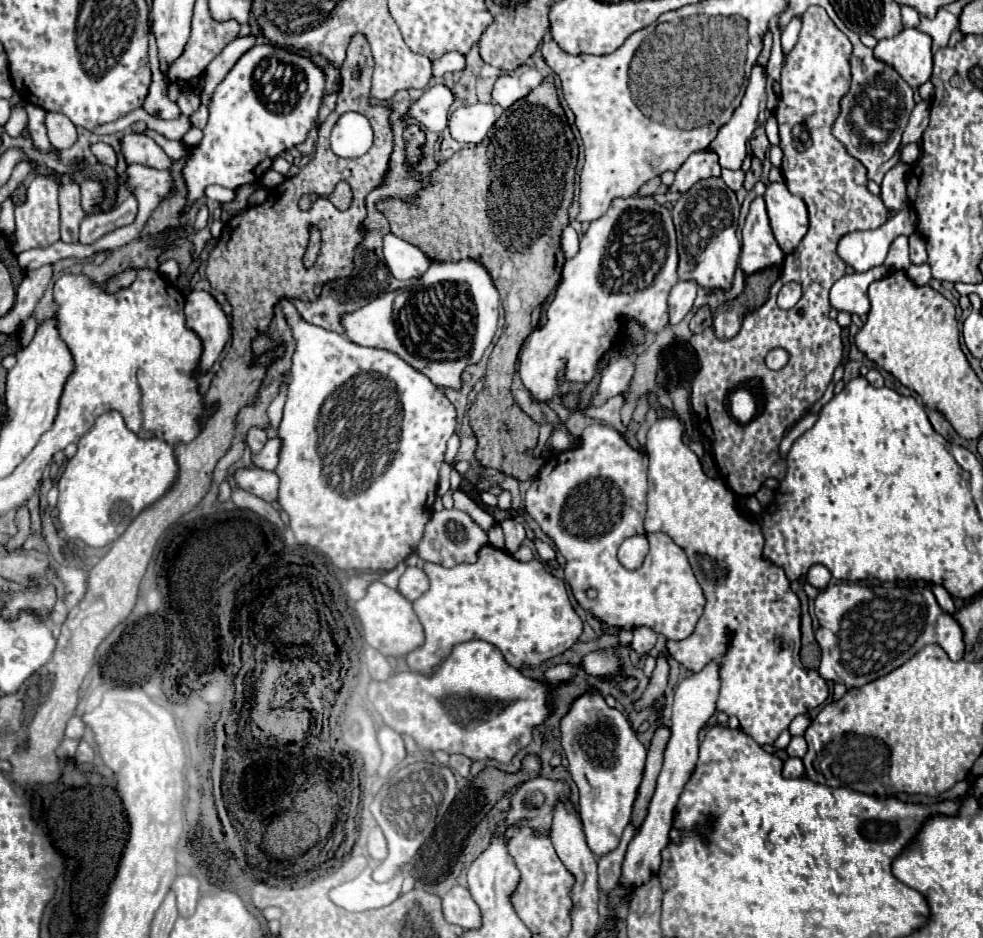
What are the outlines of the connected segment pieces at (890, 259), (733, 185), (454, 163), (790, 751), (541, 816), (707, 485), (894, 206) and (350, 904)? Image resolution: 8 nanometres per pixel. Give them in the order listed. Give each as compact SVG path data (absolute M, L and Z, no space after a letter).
M898 236L892 246L890 252L886 256L886 268L908 268L910 266L910 258L908 258L908 238L906 236Z
M722 170L722 180L726 182L726 186L728 186L730 190L738 192L738 190L742 188L742 184L744 184L744 172L742 172L742 170L736 170L736 172L732 172L732 170Z
M548 76L526 98L506 108L480 144L458 150L438 166L434 184L420 190L416 206L400 200L378 204L390 220L392 234L420 248L430 260L458 262L472 258L490 272L500 292L506 324L490 354L484 388L470 406L468 416L478 438L476 458L480 464L500 468L518 480L534 478L542 462L524 458L524 450L536 444L538 424L514 402L510 384L520 346L532 332L532 310L560 282L564 266L560 234L570 222L568 208L574 198L576 162L578 144L558 102L554 78Z
M794 736L792 740L790 740L790 744L788 744L788 748L786 748L786 754L788 756L798 756L798 758L802 758L804 756L804 738L802 736Z
M532 778L520 784L512 794L512 808L508 812L506 824L526 820L526 824L534 826L538 832L550 830L554 806L564 798L570 798L568 784L552 782L546 778Z
M670 416L670 418L660 418L658 422L654 422L648 430L648 440L646 440L646 454L650 458L650 466L648 466L648 484L650 484L650 490L648 490L648 514L646 514L646 522L644 522L644 528L646 532L664 532L668 534L684 552L686 556L690 558L690 566L694 570L694 576L698 580L698 584L702 586L704 590L704 598L706 598L706 608L704 608L704 614L700 616L694 632L684 638L684 640L666 640L666 652L670 658L674 658L676 662L680 662L684 668L688 668L690 672L700 672L706 664L710 662L716 662L718 664L718 674L720 674L720 694L718 694L718 710L726 712L726 714L734 714L738 720L740 720L740 728L752 736L760 746L764 744L772 744L790 724L790 720L798 714L806 714L808 710L816 708L816 706L822 706L828 698L828 686L826 686L826 680L818 674L818 670L810 670L810 668L804 668L802 662L800 662L800 600L798 596L790 590L790 582L784 574L782 568L778 568L776 564L772 564L770 560L766 560L762 556L762 548L764 548L764 536L762 536L762 526L758 522L752 522L752 520L746 520L738 514L738 510L734 508L734 494L730 492L730 488L722 482L722 480L714 480L714 478L708 478L700 466L700 460L698 456L682 442L682 434L684 434L684 426L680 424L680 420L676 416Z
M898 160L898 164L894 168L890 168L884 176L880 198L890 212L898 212L898 210L908 206L908 192L906 192L906 172L908 172L908 168L910 168L908 164Z
M364 872L352 882L334 888L330 892L330 898L334 904L350 912L382 908L392 904L402 894L402 882L404 882L404 874L398 874L384 884L378 884L368 876L368 872Z

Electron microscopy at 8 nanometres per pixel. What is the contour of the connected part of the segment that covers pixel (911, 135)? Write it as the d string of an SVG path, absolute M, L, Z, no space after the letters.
M920 102L914 106L912 114L910 114L910 122L902 134L902 142L900 142L900 148L898 148L898 154L902 154L904 146L910 144L910 142L920 142L922 140L922 134L928 126L928 114L930 114L930 104L928 102Z

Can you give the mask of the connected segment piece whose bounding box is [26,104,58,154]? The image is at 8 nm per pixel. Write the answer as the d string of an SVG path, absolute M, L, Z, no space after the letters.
M28 104L26 110L28 110L28 132L30 132L30 138L32 138L34 148L40 150L40 152L58 154L58 150L50 144L50 140L48 140L48 136L46 136L46 126L44 126L42 108L38 108L38 106L34 106L34 104Z

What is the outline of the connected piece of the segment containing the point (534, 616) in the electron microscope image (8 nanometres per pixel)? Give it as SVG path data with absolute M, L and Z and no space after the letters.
M488 544L480 550L476 564L444 568L426 562L424 572L430 578L430 590L414 600L414 612L422 622L426 642L406 656L408 668L416 674L434 674L452 648L468 640L494 644L512 668L522 670L524 666L538 668L544 660L572 648L582 636L582 620L570 604L564 580L548 574L540 560L520 562Z

